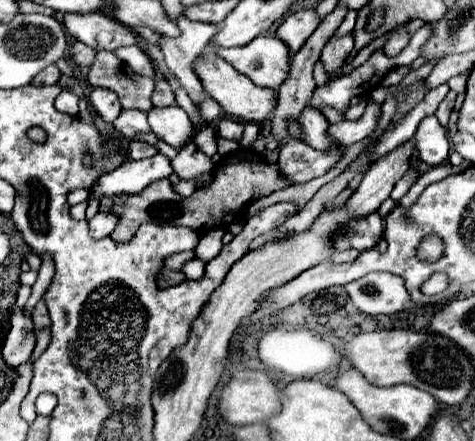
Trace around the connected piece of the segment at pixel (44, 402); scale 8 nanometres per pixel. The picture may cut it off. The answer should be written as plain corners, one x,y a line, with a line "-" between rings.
43,393
37,397
37,415
51,415
57,405
57,397
51,393

